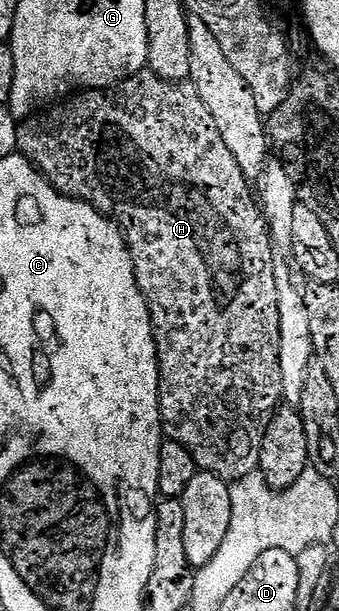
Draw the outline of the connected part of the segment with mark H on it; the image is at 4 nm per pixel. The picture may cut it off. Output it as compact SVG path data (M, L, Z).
M151 70L131 76L124 83L110 88L81 91L65 99L59 106L49 107L28 117L16 129L16 146L19 155L36 166L57 190L71 200L81 200L91 208L111 218L124 233L132 254L136 281L152 315L152 333L156 336L156 357L160 363L160 418L162 432L167 439L176 440L194 458L197 469L235 482L253 475L259 469L264 439L272 419L276 417L282 401L282 366L279 364L279 304L275 285L274 246L268 233L268 220L260 213L252 197L253 185L244 176L242 167L226 146L225 139L214 122L214 117L202 102L195 87L184 82L164 80Z

